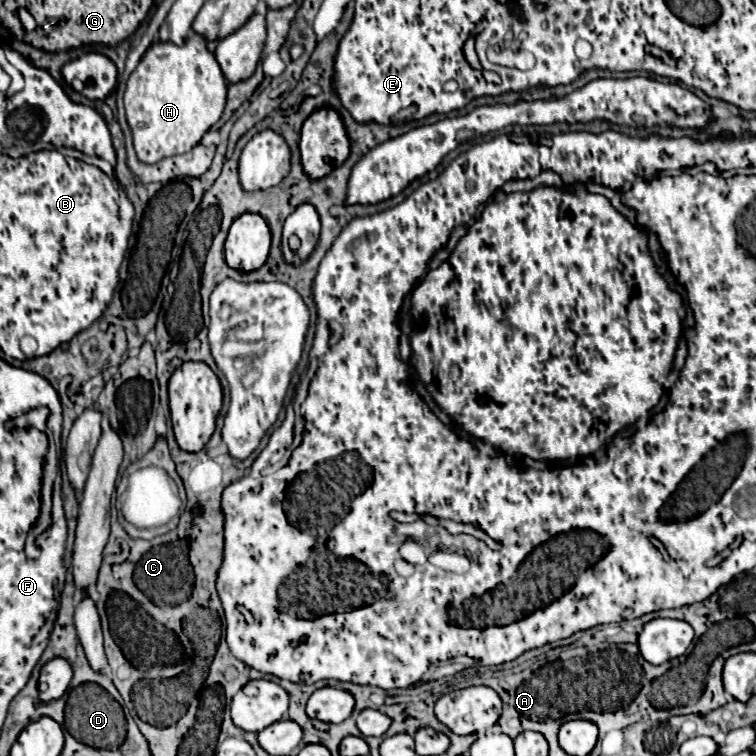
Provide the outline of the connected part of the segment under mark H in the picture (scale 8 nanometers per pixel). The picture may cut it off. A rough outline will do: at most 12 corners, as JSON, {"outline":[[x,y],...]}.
{"outline":[[204,37],[152,43],[124,95],[136,157],[198,145],[226,87]]}

